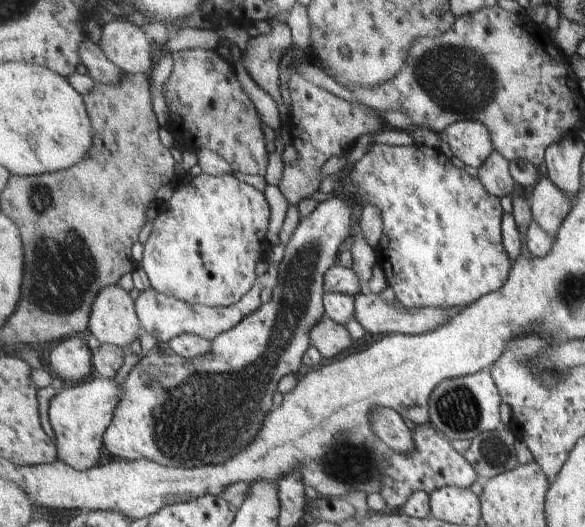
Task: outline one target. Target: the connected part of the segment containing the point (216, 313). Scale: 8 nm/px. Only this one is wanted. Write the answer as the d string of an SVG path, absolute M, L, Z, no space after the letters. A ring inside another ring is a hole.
M258 282L243 296L237 306L208 307L203 303L192 303L167 296L150 287L141 292L136 299L136 311L138 312L143 332L155 338L159 346L169 344L170 340L173 340L179 334L193 333L213 341L217 336L235 328L248 316L255 314L262 307L263 297L261 296L263 296L263 284Z

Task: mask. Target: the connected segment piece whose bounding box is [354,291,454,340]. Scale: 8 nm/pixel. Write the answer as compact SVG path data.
M363 291L359 296L356 296L356 313L354 319L364 328L367 332L367 337L375 340L379 334L388 335L415 335L425 332L431 332L439 326L443 326L445 322L449 322L449 318L453 315L454 311L443 310L442 308L420 308L419 310L401 310L397 308L399 302L397 299L394 303L381 300L380 295L375 295L372 292Z

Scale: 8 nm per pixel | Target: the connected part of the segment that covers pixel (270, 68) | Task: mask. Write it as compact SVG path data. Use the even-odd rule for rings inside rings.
M271 22L271 31L254 34L247 48L240 54L249 74L259 86L268 92L280 105L283 102L279 76L281 76L281 58L294 44L292 30L287 22Z

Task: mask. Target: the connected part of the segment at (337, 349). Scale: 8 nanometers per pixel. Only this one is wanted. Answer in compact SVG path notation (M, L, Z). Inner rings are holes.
M326 314L311 331L312 346L316 346L325 358L335 358L351 351L354 339L345 325L335 322Z

